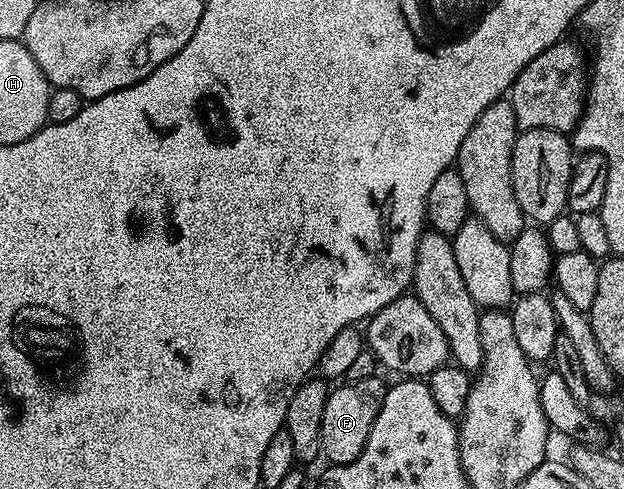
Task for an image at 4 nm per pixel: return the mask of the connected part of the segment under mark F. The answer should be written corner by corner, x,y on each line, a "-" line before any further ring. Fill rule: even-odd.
376,374
363,381
342,382
330,390
321,426
321,449
330,464
350,463
363,453
363,445
367,445
367,437
371,437
371,425
375,425
375,417
379,417
386,390
387,383

